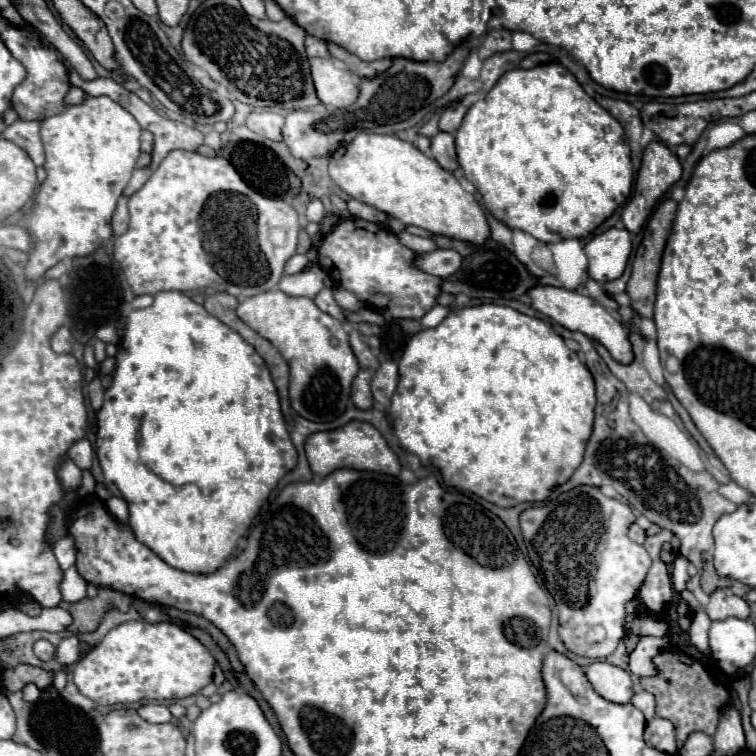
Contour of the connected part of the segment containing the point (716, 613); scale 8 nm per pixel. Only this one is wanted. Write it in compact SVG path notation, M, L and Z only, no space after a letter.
M728 588L726 590L716 590L710 596L710 602L706 606L706 612L710 616L710 620L726 620L730 616L736 618L748 618L750 608L746 604L744 598L734 596Z

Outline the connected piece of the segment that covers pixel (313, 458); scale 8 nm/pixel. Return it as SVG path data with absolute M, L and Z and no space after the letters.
M352 420L342 428L328 430L328 432L314 432L306 440L306 456L312 472L318 478L328 476L330 472L338 468L354 468L354 470L366 470L366 472L382 472L390 476L400 474L400 462L398 456L388 448L384 436L368 422Z

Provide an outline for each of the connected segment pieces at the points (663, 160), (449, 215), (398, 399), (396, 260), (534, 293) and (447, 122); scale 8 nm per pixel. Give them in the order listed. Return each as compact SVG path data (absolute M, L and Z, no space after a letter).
M654 140L646 146L644 154L642 154L642 166L638 170L638 176L636 176L636 186L634 186L634 194L632 194L632 200L624 206L622 210L622 222L626 226L628 232L638 232L650 218L654 206L658 204L658 198L662 198L662 194L682 176L682 166L680 166L680 160L678 156L662 142Z
M360 132L330 156L328 172L348 196L398 218L402 224L414 224L434 236L448 236L470 244L484 244L490 238L484 210L476 198L460 186L456 176L440 168L434 158L424 156L414 144L394 134Z
M482 304L482 306L456 310L450 316L446 316L446 320L440 326L430 328L430 330L420 330L408 340L406 350L398 362L398 374L400 374L398 388L390 402L390 416L392 416L394 432L404 450L416 454L422 460L422 464L426 466L430 464L440 470L446 486L452 486L462 492L472 492L500 508L510 508L520 502L534 504L534 502L548 500L552 488L558 482L564 484L582 462L584 448L586 448L586 442L590 438L592 424L594 424L594 406L596 406L594 380L588 368L578 360L576 352L568 350L562 336L554 334L554 330L540 318L532 318L508 306L498 306L498 304Z
M358 218L340 220L332 232L322 238L318 250L318 262L336 286L354 292L366 306L390 312L394 318L420 320L436 304L440 278L418 272L410 264L414 256L416 252L402 246L390 230Z
M534 286L526 292L530 296L530 306L542 314L546 314L548 318L556 320L558 324L562 324L564 328L572 330L572 332L582 332L594 340L598 340L600 344L604 344L608 348L608 352L614 356L614 360L628 364L632 360L632 352L630 352L630 342L626 340L628 332L626 328L620 324L620 320L616 316L612 316L600 302L596 302L590 296L584 296L576 290L566 290L566 288L556 288L556 286Z
M456 104L454 108L444 110L444 114L442 114L440 120L438 120L440 130L442 130L442 132L448 132L448 134L454 134L454 132L460 128L460 124L462 124L464 114L466 114L466 106L464 106L464 104Z

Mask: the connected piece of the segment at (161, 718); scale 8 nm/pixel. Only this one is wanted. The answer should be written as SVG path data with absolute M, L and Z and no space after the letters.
M144 704L138 708L138 716L142 716L144 720L148 720L152 724L162 724L162 722L172 720L172 714L168 712L168 708L164 704Z

